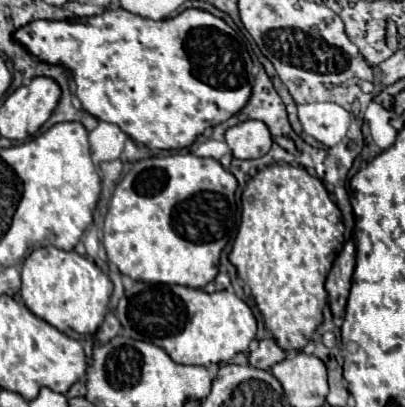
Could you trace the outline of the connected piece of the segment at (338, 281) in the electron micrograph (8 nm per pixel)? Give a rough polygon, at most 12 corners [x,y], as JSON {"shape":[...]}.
{"shape":[[345,241],[325,283],[335,317],[345,311],[355,243]]}

